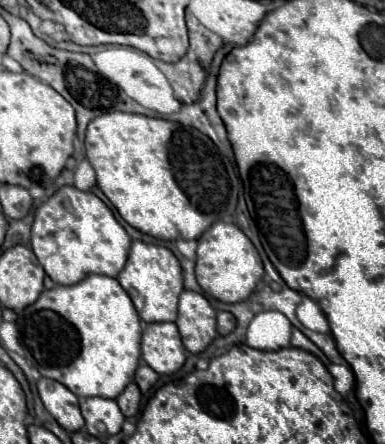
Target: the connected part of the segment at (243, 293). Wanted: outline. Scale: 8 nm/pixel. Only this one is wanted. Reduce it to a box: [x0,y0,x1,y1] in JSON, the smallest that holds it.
[195,222,263,302]

